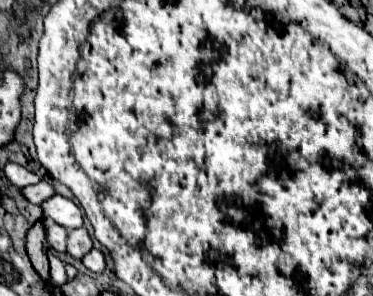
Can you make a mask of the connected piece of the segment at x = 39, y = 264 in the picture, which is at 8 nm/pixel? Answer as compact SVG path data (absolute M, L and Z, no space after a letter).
M36 222L28 230L28 244L26 244L28 256L36 268L36 272L48 280L48 244L46 244L46 234L44 234L44 222Z

